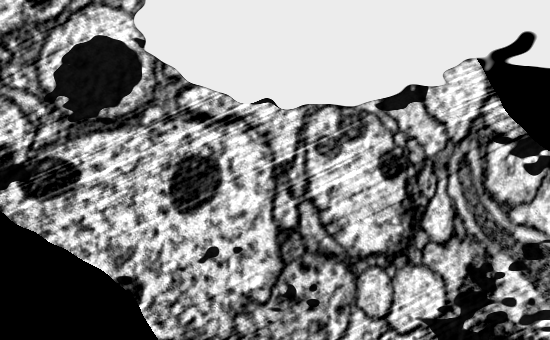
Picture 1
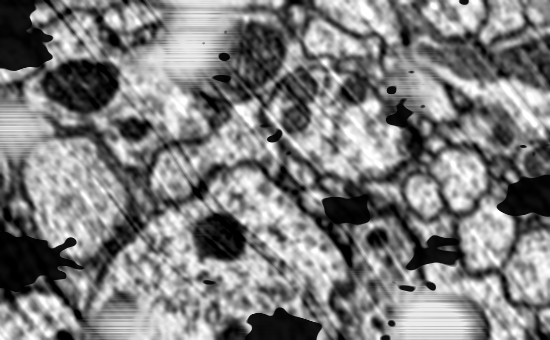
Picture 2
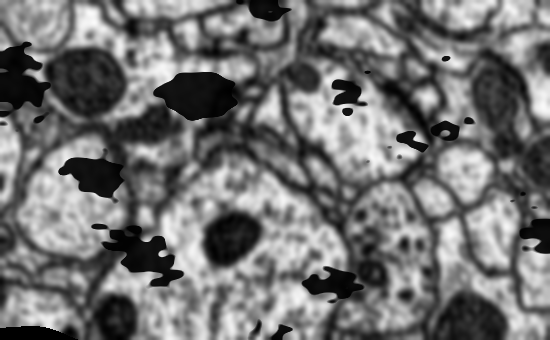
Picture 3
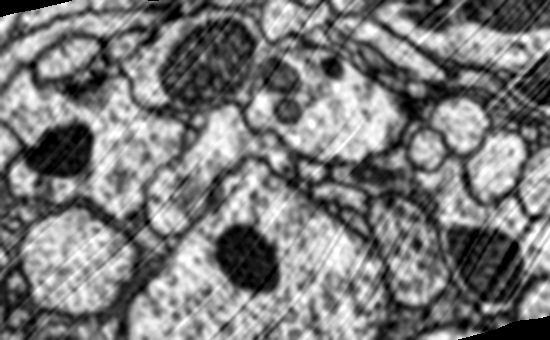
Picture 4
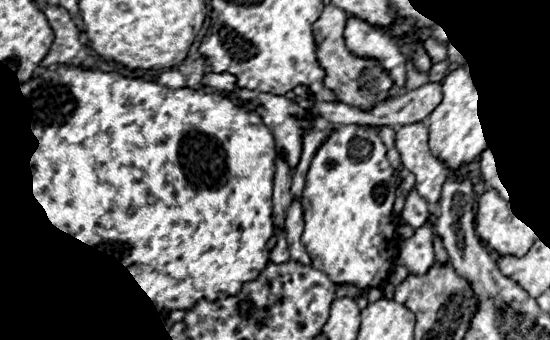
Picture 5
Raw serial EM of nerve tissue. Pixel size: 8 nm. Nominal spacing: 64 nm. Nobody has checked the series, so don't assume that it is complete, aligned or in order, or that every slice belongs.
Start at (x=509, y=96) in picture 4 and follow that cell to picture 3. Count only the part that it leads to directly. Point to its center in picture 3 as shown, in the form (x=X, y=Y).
(x=491, y=97)

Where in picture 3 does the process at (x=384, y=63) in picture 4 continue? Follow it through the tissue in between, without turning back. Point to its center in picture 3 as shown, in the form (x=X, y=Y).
(x=392, y=71)

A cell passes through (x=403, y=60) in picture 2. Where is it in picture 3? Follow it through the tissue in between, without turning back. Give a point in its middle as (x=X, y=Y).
(x=426, y=98)

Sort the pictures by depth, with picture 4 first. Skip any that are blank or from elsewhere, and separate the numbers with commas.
4, 2, 1, 5, 3

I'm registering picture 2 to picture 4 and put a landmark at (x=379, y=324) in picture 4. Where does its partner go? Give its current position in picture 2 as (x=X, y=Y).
(x=327, y=338)

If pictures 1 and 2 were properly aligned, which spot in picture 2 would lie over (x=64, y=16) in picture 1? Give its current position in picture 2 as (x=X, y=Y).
(x=19, y=174)

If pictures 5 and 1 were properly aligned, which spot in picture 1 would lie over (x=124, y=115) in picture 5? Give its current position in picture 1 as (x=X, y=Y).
(x=124, y=165)

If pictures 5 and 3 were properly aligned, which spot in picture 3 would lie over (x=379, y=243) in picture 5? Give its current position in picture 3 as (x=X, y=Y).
(x=398, y=119)

